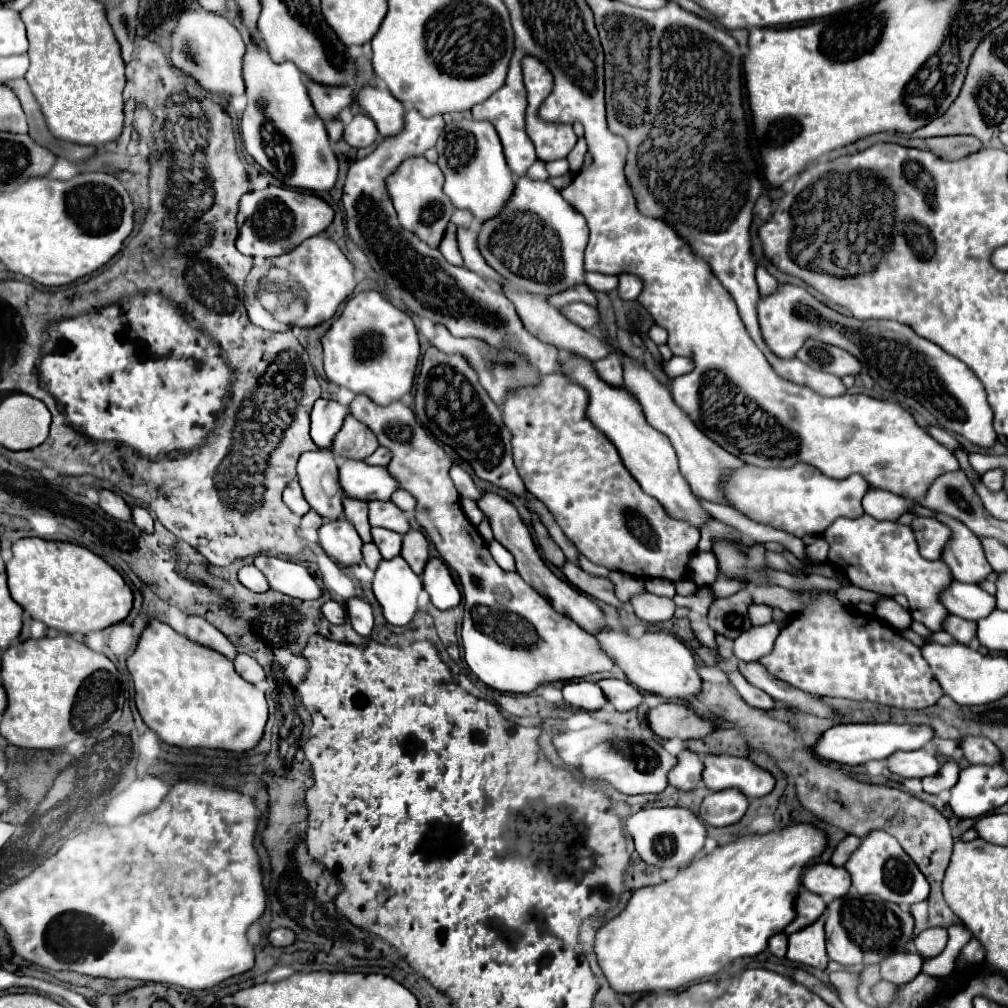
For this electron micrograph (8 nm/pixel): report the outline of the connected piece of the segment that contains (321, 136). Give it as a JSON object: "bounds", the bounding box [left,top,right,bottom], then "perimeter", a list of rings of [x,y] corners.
{"bounds":[230,10,338,192],"perimeter":[[[238,10],[230,12],[230,18],[240,28],[246,42],[242,76],[248,106],[242,114],[240,130],[246,152],[286,186],[316,192],[330,190],[338,176],[338,158],[330,146],[324,120],[320,120],[312,108],[312,100],[302,82],[302,72],[296,64],[276,64],[262,44],[252,42],[240,24]]]}

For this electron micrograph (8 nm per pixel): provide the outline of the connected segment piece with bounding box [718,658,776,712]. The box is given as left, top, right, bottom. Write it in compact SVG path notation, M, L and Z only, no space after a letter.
M718 658L718 668L728 674L730 682L734 684L734 688L740 692L740 696L744 698L744 702L750 704L752 708L760 708L760 710L766 710L766 712L768 712L768 710L772 710L772 708L776 706L776 702L774 702L764 690L754 688L752 684L748 684L748 682L742 678L742 674L740 674L738 668L736 668L736 662L732 662L732 660L720 660L720 658Z

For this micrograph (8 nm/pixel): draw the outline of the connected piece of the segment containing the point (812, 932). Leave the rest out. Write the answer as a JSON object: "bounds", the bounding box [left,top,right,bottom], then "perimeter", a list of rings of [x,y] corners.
{"bounds":[786,918,828,970],"perimeter":[[[818,918],[814,924],[806,926],[804,930],[788,936],[786,958],[790,962],[826,970],[828,958],[824,948],[824,920],[822,918]]]}

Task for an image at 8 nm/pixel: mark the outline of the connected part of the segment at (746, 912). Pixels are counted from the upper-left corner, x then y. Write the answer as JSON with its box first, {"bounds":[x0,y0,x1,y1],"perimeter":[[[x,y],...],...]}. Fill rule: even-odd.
{"bounds":[594,822,826,994],"perimeter":[[[804,822],[768,834],[744,834],[698,858],[674,878],[636,890],[626,910],[596,932],[594,952],[610,986],[624,994],[676,990],[692,980],[716,974],[734,958],[760,954],[766,950],[768,938],[782,932],[796,918],[794,902],[802,888],[802,872],[814,858],[822,856],[826,846],[826,832]]]}

